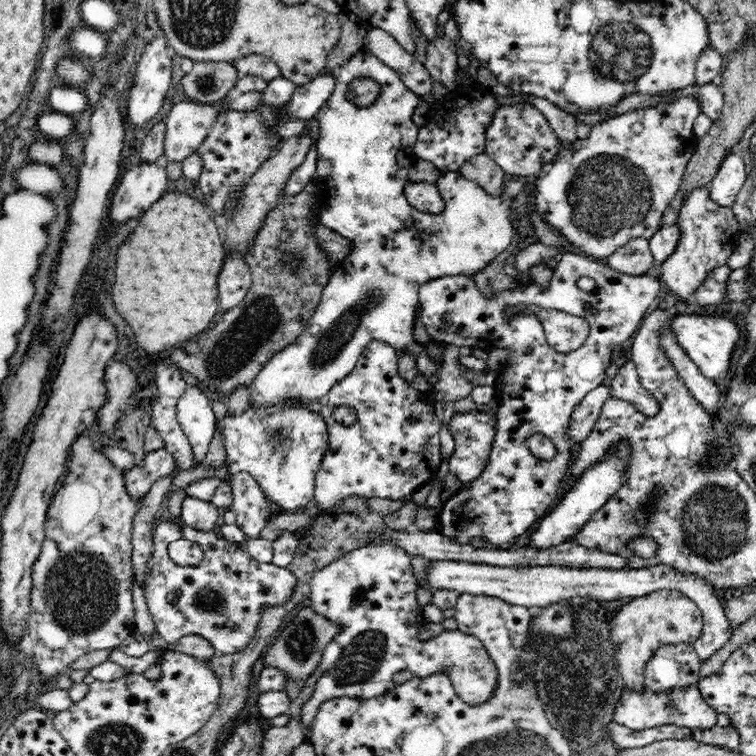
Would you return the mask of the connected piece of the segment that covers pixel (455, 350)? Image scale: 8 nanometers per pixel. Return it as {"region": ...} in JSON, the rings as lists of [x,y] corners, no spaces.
{"region":[[[447,344],[441,359],[438,380],[431,389],[433,401],[458,402],[466,398],[475,386],[468,382],[461,373],[459,366],[459,347]]]}

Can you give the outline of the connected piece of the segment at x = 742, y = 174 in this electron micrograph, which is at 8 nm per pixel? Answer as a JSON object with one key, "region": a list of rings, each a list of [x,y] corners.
{"region":[[[732,148],[722,162],[716,176],[709,183],[710,198],[718,206],[732,207],[736,196],[746,182],[747,172],[743,158],[738,150]]]}

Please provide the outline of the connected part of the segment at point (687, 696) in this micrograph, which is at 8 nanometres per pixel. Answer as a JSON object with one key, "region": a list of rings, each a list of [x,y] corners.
{"region":[[[644,686],[644,690],[623,688],[622,696],[614,708],[614,720],[632,730],[644,730],[665,724],[708,730],[716,726],[718,713],[704,700],[697,686],[674,688],[668,692],[655,692]]]}

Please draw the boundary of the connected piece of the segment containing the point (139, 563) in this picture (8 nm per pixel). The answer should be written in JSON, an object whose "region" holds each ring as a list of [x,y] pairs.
{"region":[[[166,475],[151,484],[150,490],[143,498],[142,506],[132,519],[131,554],[134,568],[134,580],[142,587],[145,585],[145,573],[148,570],[148,560],[154,548],[153,529],[158,508],[166,494],[174,490],[173,475]]]}

